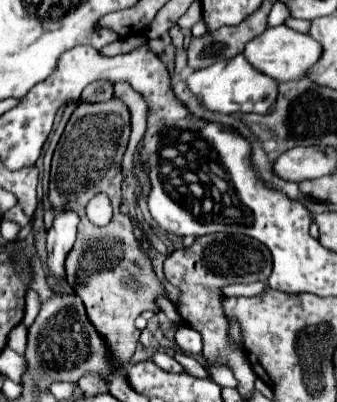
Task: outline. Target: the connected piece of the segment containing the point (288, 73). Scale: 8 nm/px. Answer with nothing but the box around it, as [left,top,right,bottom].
[242,25,320,81]

